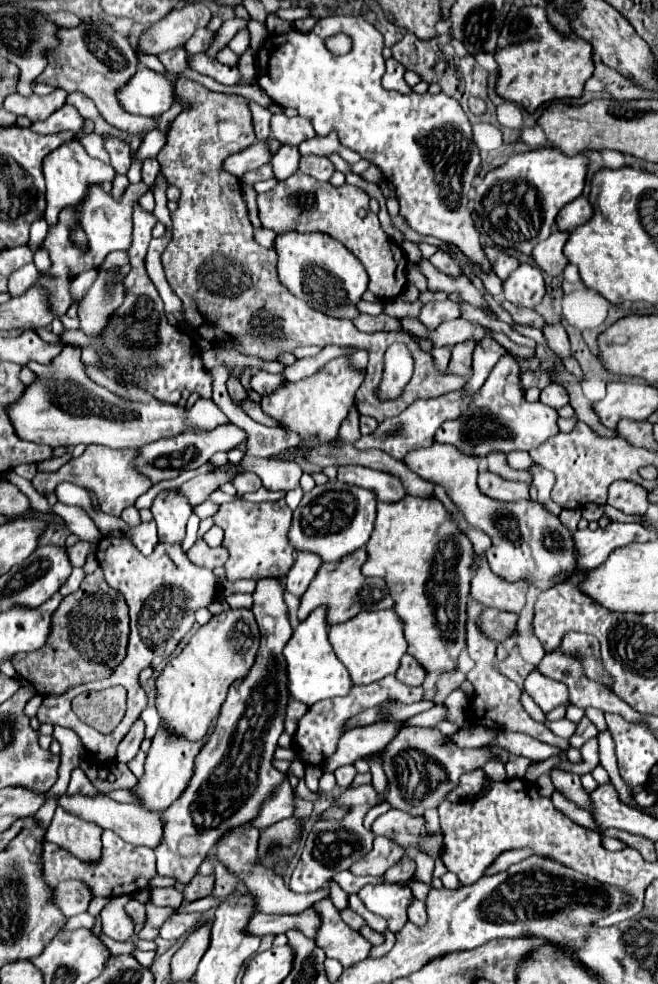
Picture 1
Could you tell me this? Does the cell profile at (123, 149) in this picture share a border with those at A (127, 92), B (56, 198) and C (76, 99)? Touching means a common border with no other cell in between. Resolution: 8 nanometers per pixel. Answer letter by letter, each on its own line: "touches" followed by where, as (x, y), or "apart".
A: apart
B: touches (113, 167)
C: touches (115, 136)

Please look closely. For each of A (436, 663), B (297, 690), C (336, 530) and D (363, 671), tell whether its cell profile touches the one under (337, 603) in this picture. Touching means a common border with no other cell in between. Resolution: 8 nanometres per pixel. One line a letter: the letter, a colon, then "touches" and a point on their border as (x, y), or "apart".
A: touches (388, 591)
B: touches (315, 609)
C: touches (343, 557)
D: touches (359, 613)

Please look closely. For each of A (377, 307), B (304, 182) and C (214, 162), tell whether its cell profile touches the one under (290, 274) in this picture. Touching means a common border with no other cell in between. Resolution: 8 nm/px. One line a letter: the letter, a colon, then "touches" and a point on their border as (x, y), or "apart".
A: touches (357, 307)
B: touches (338, 241)
C: touches (299, 297)

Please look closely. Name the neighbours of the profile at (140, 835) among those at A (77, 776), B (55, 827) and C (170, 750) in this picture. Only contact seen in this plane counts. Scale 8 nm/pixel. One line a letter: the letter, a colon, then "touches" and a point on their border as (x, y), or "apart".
A: touches (82, 793)
B: touches (79, 817)
C: touches (148, 808)

